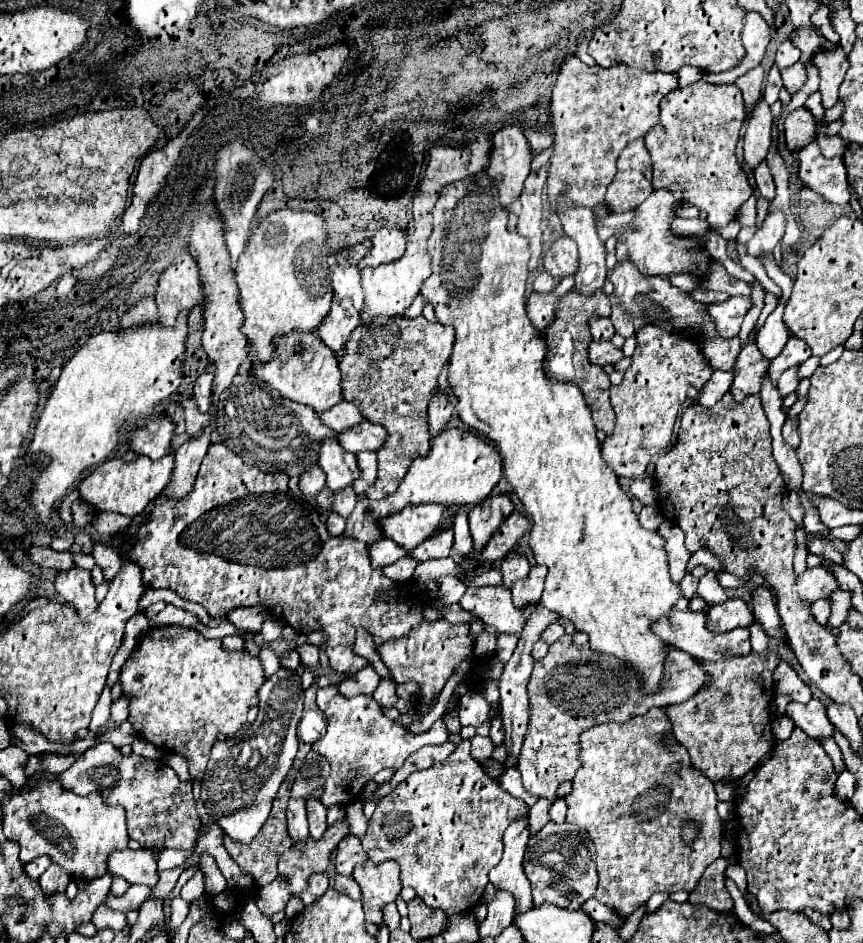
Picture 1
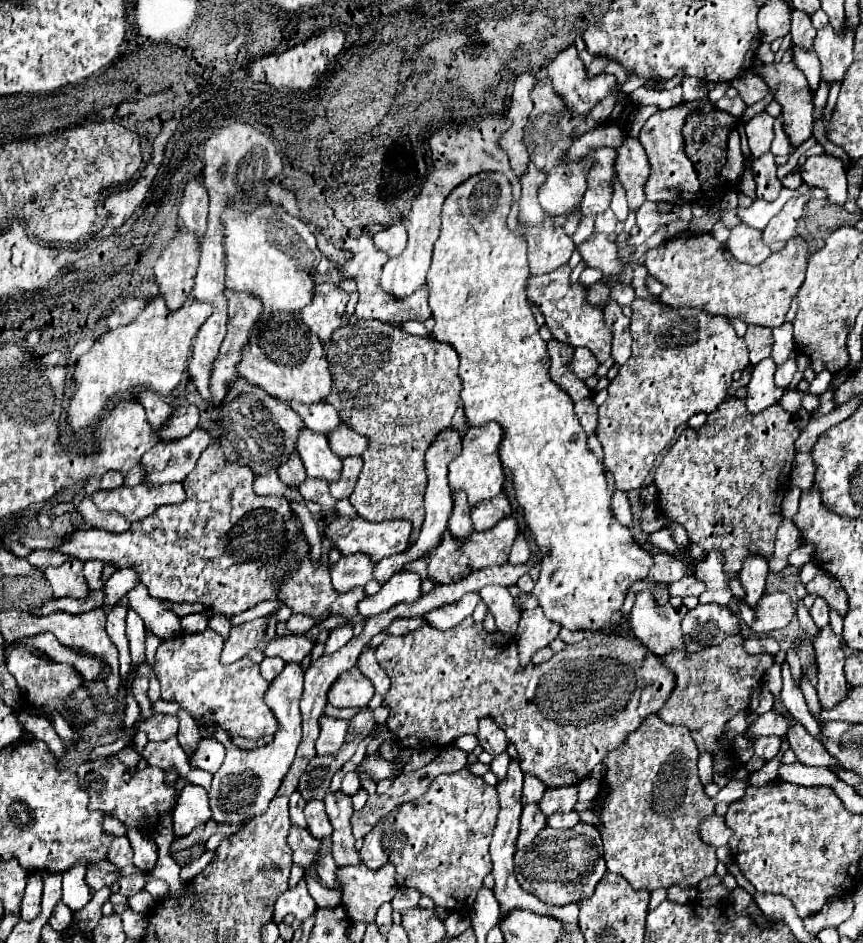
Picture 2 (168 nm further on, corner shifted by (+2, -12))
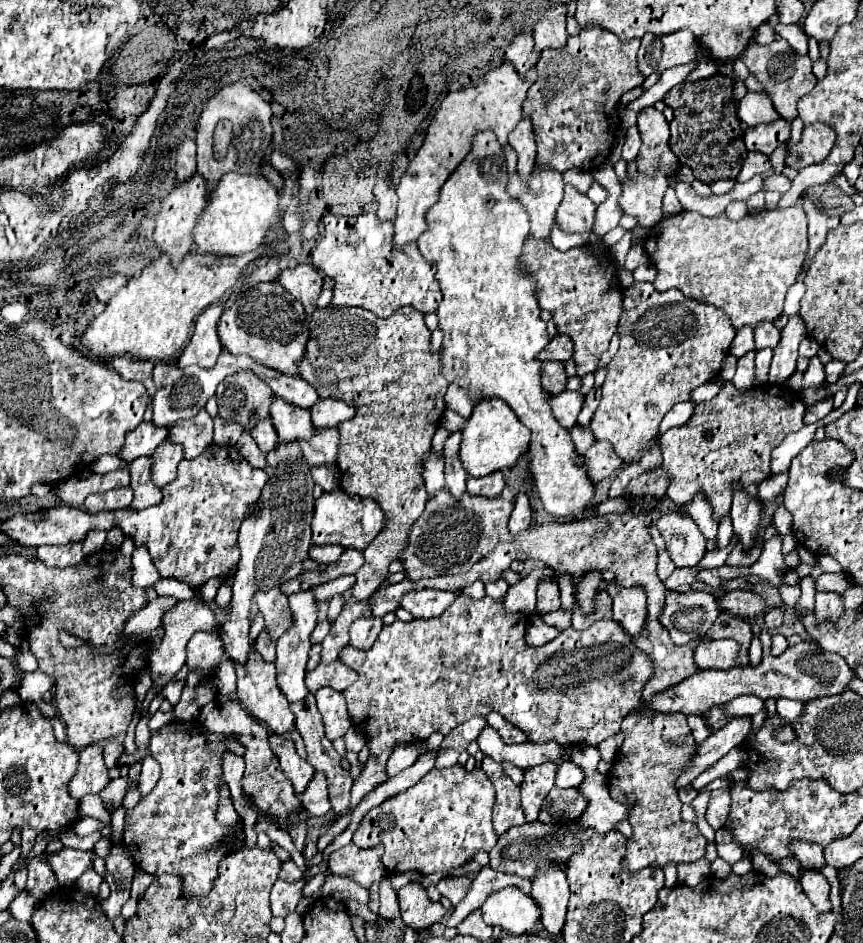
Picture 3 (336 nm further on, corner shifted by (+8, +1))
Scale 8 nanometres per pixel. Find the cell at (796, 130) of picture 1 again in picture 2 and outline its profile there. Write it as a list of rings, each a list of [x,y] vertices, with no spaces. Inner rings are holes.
[[[780,63],[770,67],[756,67],[756,75],[762,75],[764,83],[776,93],[776,101],[782,105],[782,117],[784,117],[784,131],[792,143],[792,147],[802,145],[812,135],[812,93],[808,91],[808,81],[804,73],[794,63]]]

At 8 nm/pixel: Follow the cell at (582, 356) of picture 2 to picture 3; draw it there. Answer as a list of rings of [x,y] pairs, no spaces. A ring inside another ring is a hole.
[[[554,336],[536,358],[540,362],[544,362],[544,360],[566,362],[566,360],[570,360],[570,356],[572,356],[572,340],[568,336]]]

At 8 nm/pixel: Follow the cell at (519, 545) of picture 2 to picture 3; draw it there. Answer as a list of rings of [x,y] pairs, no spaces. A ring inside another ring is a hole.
[[[520,492],[520,494],[516,496],[514,512],[510,514],[508,530],[510,530],[512,536],[518,536],[520,532],[524,532],[524,530],[530,528],[530,522],[532,522],[532,508],[530,508],[528,496],[526,496],[524,492]]]

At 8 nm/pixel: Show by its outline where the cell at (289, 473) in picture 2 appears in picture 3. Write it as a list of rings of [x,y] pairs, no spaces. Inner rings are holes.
[[[268,418],[258,422],[250,432],[252,432],[252,438],[254,438],[254,442],[258,444],[258,448],[262,452],[270,452],[270,448],[276,446],[278,436],[276,436],[276,430],[272,428],[272,422]]]

